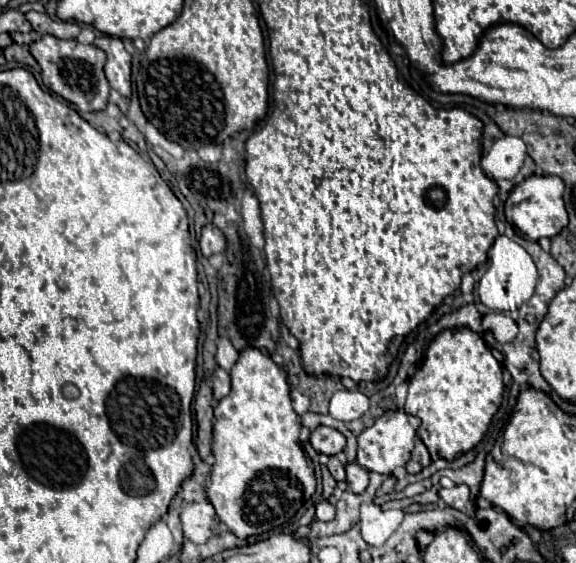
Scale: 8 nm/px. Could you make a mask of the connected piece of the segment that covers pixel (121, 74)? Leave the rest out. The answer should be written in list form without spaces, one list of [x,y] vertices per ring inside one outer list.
[[[97,36],[93,42],[107,54],[105,74],[121,96],[131,96],[131,54],[125,50],[123,42],[113,36]]]

